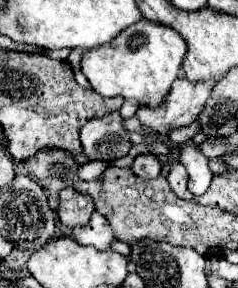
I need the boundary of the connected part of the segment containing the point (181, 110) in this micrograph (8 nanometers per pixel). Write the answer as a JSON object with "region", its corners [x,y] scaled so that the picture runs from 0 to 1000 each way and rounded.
{"region":[[[752,267],[744,281],[727,281],[727,309],[710,309],[710,337],[693,337],[693,365],[676,365],[676,378],[584,372],[576,406],[601,434],[592,469],[609,497],[618,503],[651,497],[651,483],[609,462],[626,448],[668,462],[710,462],[718,441],[803,434],[836,406],[845,378],[861,372],[861,351],[895,316],[903,288],[912,281],[803,288],[803,281],[777,281],[777,267]]]}

